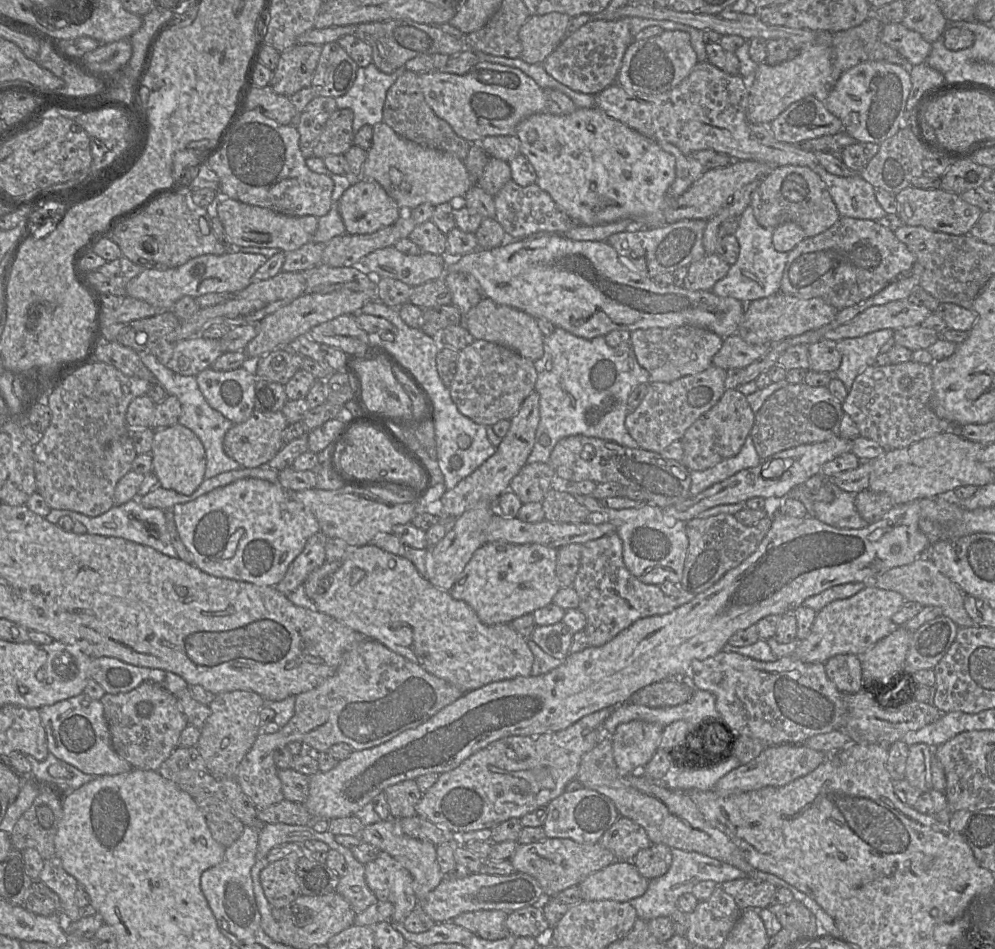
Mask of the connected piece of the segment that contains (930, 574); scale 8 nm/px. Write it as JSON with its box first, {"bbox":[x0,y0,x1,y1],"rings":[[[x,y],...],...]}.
{"bbox":[871,556,978,627],"rings":[[[923,556],[911,564],[891,568],[878,576],[871,584],[881,589],[896,591],[906,601],[918,602],[923,607],[938,606],[943,610],[942,615],[950,618],[959,627],[978,626],[964,608],[965,593],[956,583],[943,575],[928,556]]]}

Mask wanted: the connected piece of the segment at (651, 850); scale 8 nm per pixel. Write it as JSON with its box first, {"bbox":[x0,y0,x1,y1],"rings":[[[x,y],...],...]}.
{"bbox":[633,844,672,880],"rings":[[[651,844],[641,849],[633,859],[639,873],[648,880],[664,875],[672,864],[671,848],[665,844]]]}

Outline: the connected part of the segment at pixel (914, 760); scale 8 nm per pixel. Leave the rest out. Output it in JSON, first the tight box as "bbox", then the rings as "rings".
{"bbox":[905,743,933,793],"rings":[[[923,743],[909,746],[905,780],[922,793],[933,789],[931,782],[932,751],[933,748]]]}

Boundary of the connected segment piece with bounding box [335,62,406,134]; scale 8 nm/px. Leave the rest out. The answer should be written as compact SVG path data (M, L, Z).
M373 62L358 68L352 87L346 94L335 98L337 108L348 108L353 112L354 134L364 125L374 126L383 121L383 105L387 90L405 71L403 65L386 74Z

